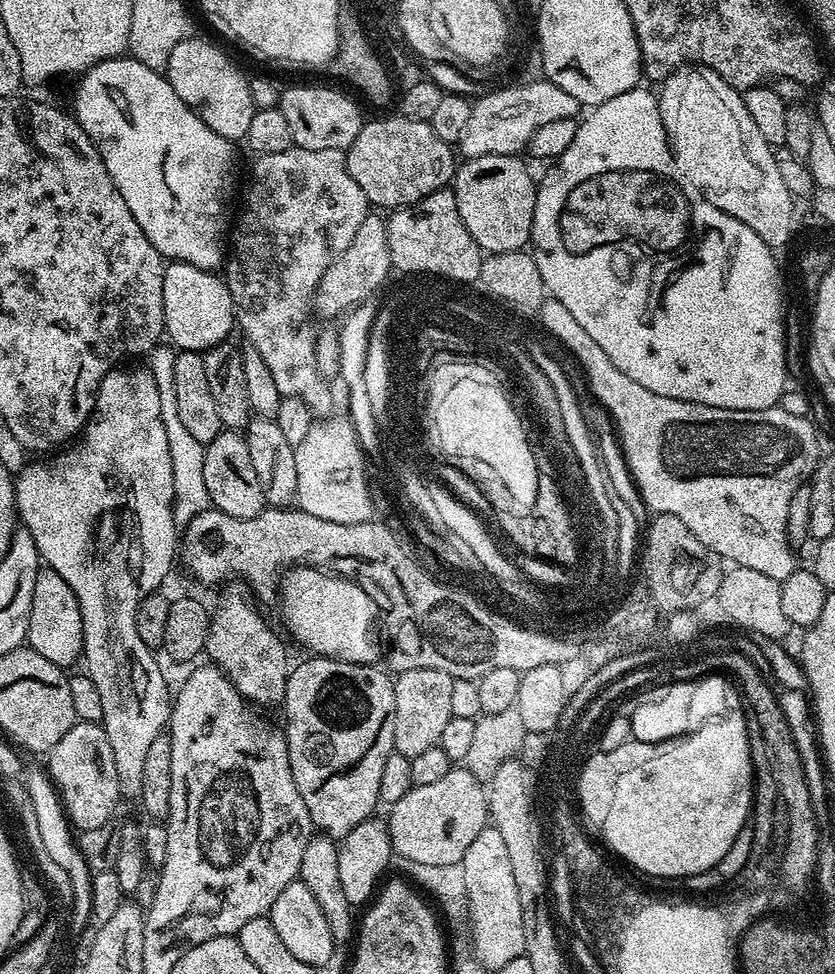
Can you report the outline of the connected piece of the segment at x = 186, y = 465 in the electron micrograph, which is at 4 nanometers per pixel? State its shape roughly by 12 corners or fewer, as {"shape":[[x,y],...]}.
{"shape":[[152,349],[174,474],[172,513],[182,530],[210,505],[204,445],[174,402],[174,352]]}

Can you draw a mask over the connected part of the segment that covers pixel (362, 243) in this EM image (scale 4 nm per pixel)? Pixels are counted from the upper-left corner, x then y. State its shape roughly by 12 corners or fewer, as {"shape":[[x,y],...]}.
{"shape":[[370,214],[326,266],[315,315],[343,317],[393,271],[388,225]]}

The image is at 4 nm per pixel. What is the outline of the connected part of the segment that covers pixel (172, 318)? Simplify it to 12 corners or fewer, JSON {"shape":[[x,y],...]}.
{"shape":[[164,269],[167,339],[204,353],[234,332],[236,311],[215,271]]}

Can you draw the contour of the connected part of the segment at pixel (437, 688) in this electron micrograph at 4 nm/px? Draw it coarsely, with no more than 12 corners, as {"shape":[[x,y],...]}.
{"shape":[[438,669],[395,677],[393,749],[437,747],[454,680]]}

